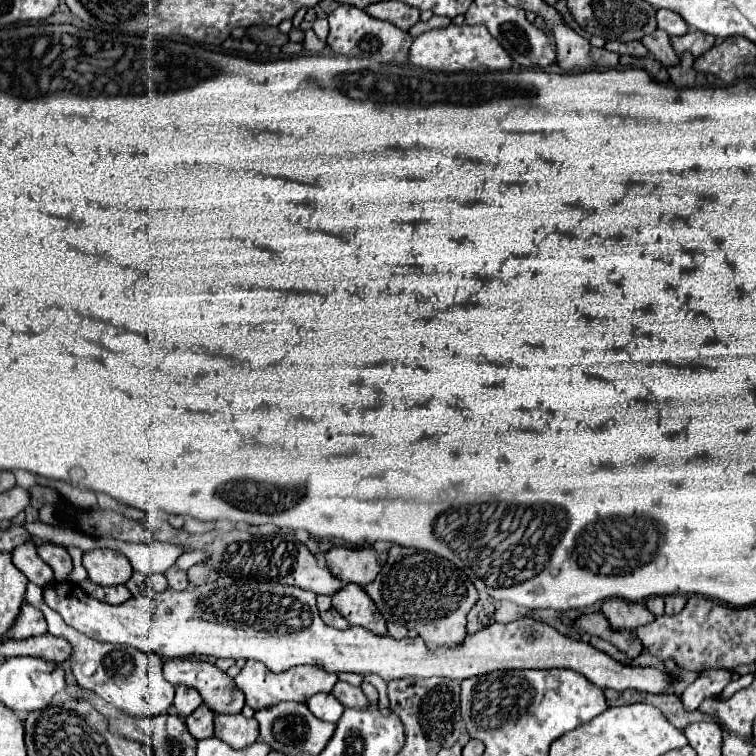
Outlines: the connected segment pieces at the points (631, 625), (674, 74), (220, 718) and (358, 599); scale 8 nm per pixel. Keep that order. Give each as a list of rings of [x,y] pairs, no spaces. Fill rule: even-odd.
[[[605,600],[601,612],[607,616],[609,624],[617,630],[635,630],[643,624],[655,620],[655,616],[645,608],[643,602],[627,602],[627,600]]]
[[[685,52],[677,66],[669,66],[669,76],[675,86],[693,86],[695,84],[695,72],[693,72],[693,56]]]
[[[217,714],[215,736],[233,748],[245,748],[259,738],[259,722],[243,714]]]
[[[347,584],[343,586],[335,596],[333,596],[333,608],[343,614],[351,626],[361,626],[367,628],[369,632],[375,632],[377,636],[387,634],[385,618],[379,614],[375,608],[373,600],[367,596],[367,592],[357,586],[357,584]]]

